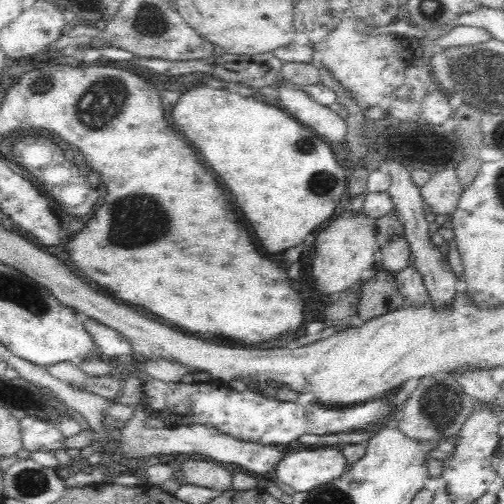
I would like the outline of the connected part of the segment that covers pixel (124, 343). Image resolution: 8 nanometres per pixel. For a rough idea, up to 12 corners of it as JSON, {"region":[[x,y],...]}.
{"region":[[91,318],[82,323],[104,356],[132,355],[128,339]]}

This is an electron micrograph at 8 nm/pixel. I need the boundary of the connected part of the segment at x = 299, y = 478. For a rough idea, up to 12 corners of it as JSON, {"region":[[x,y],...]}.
{"region":[[341,448],[287,454],[270,478],[308,492],[344,472]]}

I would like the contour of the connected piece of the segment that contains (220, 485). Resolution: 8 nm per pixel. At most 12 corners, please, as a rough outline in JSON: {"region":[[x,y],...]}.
{"region":[[187,460],[185,484],[220,492],[233,474],[215,461]]}

